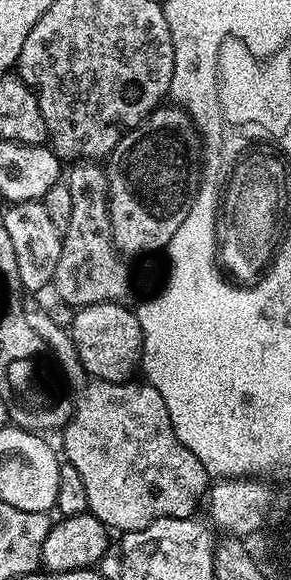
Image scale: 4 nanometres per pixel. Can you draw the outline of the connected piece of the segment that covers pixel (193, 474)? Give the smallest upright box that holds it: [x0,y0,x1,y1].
[18,295,211,534]

